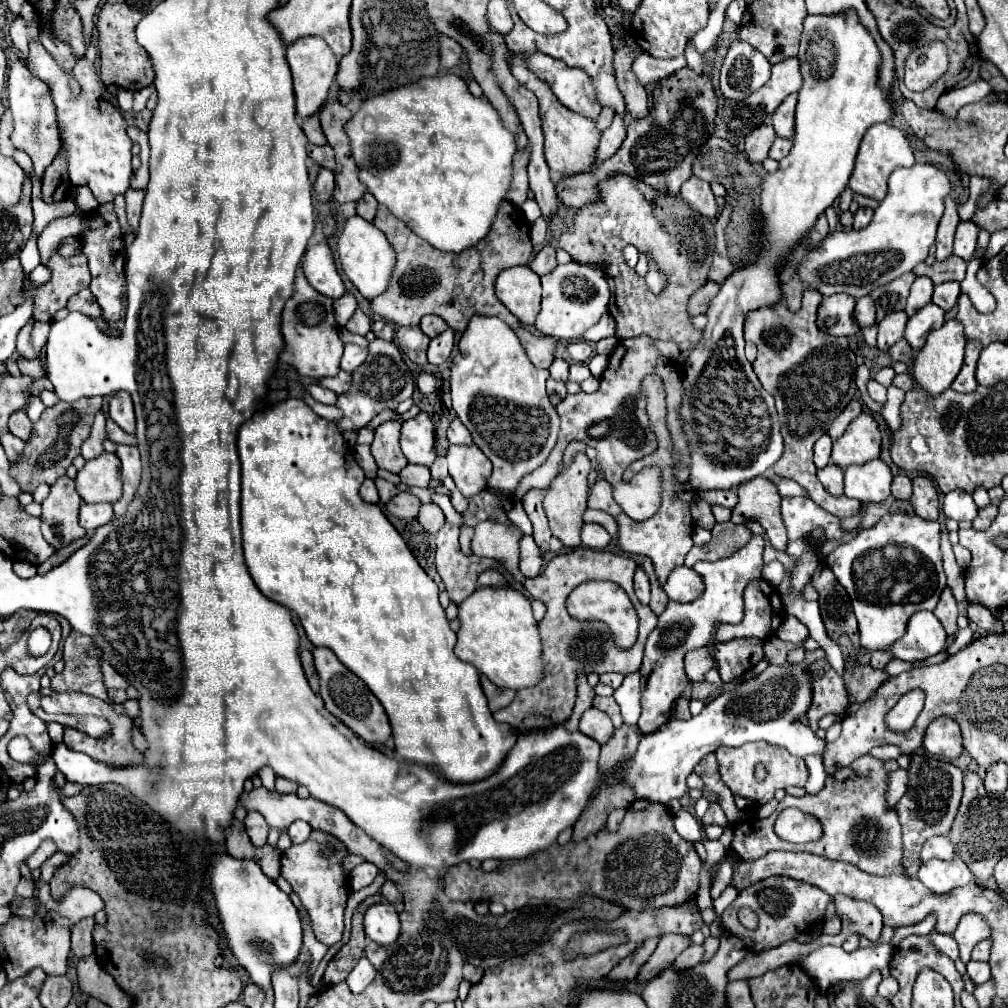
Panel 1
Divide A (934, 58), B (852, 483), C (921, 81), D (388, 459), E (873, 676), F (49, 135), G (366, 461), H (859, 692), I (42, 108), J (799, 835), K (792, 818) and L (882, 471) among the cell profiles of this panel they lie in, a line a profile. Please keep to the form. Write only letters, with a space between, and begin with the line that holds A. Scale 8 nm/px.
A C
B L
D
E H
F I
G
J K

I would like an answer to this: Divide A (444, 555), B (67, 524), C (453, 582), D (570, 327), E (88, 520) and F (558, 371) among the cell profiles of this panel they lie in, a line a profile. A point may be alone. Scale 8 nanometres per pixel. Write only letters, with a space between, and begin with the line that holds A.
A C
B
D
E
F

